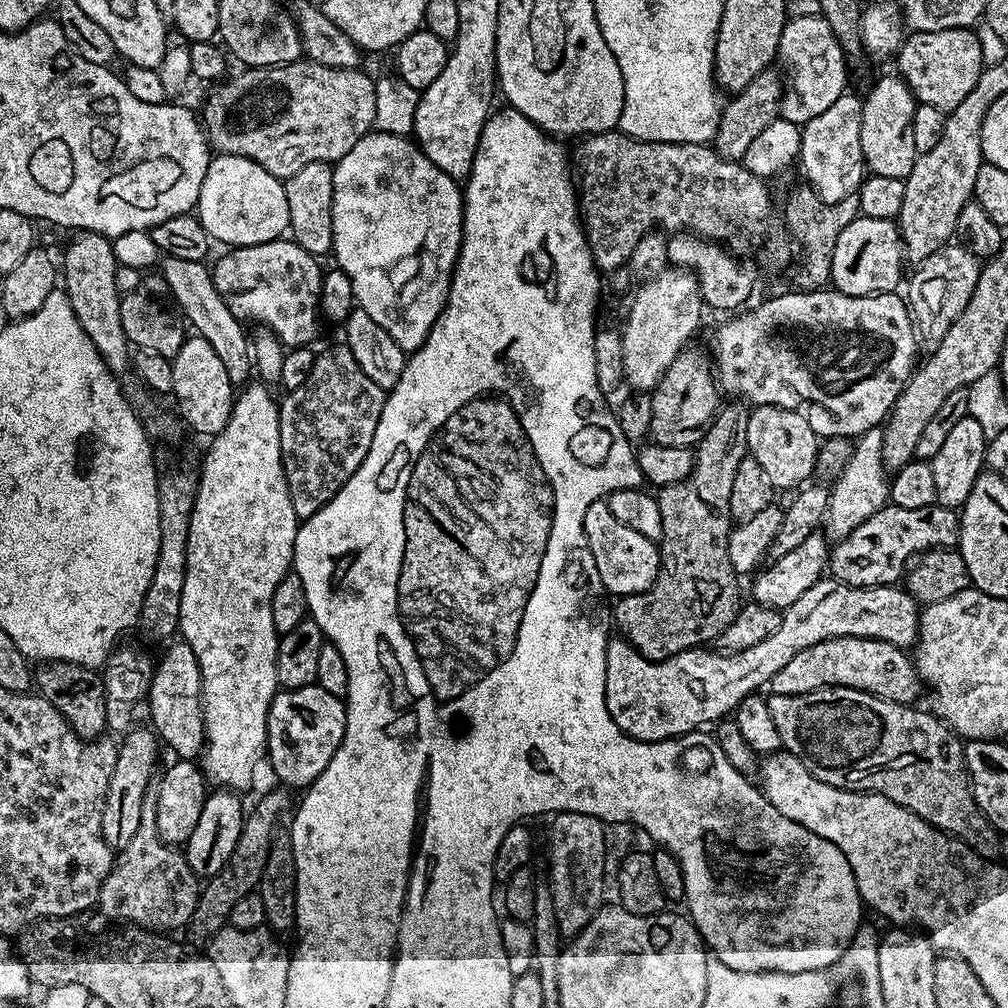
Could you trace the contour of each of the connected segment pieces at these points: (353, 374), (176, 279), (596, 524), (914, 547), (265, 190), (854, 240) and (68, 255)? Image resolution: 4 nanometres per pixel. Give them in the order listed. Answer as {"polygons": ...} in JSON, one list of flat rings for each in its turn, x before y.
{"polygons":[[[343,343,328,348,317,355,305,384,293,387,288,397,280,404,280,449,286,482,290,490,290,502,294,506,297,521,303,522,317,512,350,477,358,470,360,463,374,442,374,430,380,421,382,406,386,395,358,366,354,354]],[[167,257,163,261,162,273,169,284,171,298,176,299,175,307,188,315,187,323,193,324,195,335,206,338,210,346,218,354,222,366,226,366,226,375,234,388,243,387,251,381,254,372,254,360,251,355,249,337,246,338,245,325,235,318,230,312,230,306,218,294,218,290,212,281,212,274,207,263,198,260,187,260,186,258]],[[607,499,595,500,586,510,584,533,590,554,594,554,594,566,598,566,598,578,602,578,605,593,613,597,629,596,646,591,656,580,660,569,660,550,657,541,630,530,610,514]],[[887,503,846,538,835,541,830,552,830,572,841,584,855,588,873,588,883,584,895,585,905,575,906,569,923,552,932,548,957,547,960,539,960,517,957,509,934,503,918,510,905,510]],[[219,153,208,161,206,178,199,190,196,215,209,239,230,248,254,247,281,239,289,231,290,218,284,180,270,174,250,158]],[[857,215,854,222,850,222,850,226,846,226,846,230,842,230,842,234,838,234,838,242,834,246,834,254,832,255,832,274,830,284,833,289,847,296,873,296,875,292,896,292,900,284,900,271,906,265,906,257,904,255,904,242,900,239,900,230,896,220,883,220,882,218,870,218,869,216]],[[77,231,68,244,62,260,62,291,68,295,70,306,90,342,98,350,106,366,117,378,124,378,130,372,130,345,122,330,120,301,122,293,116,288,116,255,112,249,112,240,97,232]]]}

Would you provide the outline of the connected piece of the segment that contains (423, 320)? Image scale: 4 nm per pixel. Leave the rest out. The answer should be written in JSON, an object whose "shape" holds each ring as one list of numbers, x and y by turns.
{"shape":[[373,130,358,142,354,142,354,146,346,150,344,157,335,161,332,177,334,178,334,206,332,207,334,238,331,255,336,256,335,267,349,276,359,311,370,314,370,318,374,318,374,322,378,322,378,326,382,326,382,330,386,330,386,334,390,334,390,338,394,338,394,342,398,342,398,346,406,354,417,352,426,342,434,322,440,316,440,311,448,302,452,272,456,269,456,259,460,253,460,243,464,233,464,197,461,185,446,174,442,174,442,170,438,170,438,166,434,166,434,162,430,162,430,158,426,158,426,154,421,152,408,136,395,136,379,130]]}

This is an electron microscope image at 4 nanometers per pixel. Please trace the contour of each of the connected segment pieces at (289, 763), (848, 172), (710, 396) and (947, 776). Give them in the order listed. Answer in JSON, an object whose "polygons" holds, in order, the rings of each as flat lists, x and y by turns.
{"polygons":[[[317,683,277,691,268,715,266,760,272,763,272,772,281,780,277,780,281,785,307,789,318,774,330,766,330,758,334,758,346,734,347,713,345,701,334,694,326,694]],[[845,94,833,102,818,118,810,118,800,133,799,167,804,167,807,187,813,188,822,202,842,202,847,196,859,193,866,179,866,165,862,154,861,97]],[[692,346,685,347,676,355,674,362,670,362,666,374,662,374,656,387,651,389,652,409,648,431,651,443,695,449,715,420,722,393,713,361,705,353,704,356,695,352]],[[819,688,813,692,798,694,797,696,772,694,767,697,767,701,770,706,770,718,774,718,774,726,778,726,783,751,792,756,797,756,808,767,810,774,814,774,814,778,818,778,835,788,845,788,848,792,877,792,882,794,886,798,890,798,890,802,918,814,918,818,932,824,939,832,945,832,963,847,969,848,971,852,976,852,983,860,995,861,999,857,1002,836,1001,833,996,831,995,826,984,817,982,810,976,805,976,800,972,796,972,784,968,780,968,768,964,764,964,744,961,737,957,736,944,721,936,719,931,711,919,712,916,706,896,704,892,700,883,700,881,696,875,696,869,692,854,690,853,688]]]}

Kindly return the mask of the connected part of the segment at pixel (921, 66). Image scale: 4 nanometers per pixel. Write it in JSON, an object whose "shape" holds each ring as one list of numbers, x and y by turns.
{"shape":[[972,28,954,30,930,30,905,35,899,52,894,57,895,71,914,93,917,101,934,106,945,114,954,110,970,90,986,67,982,58,982,46]]}

